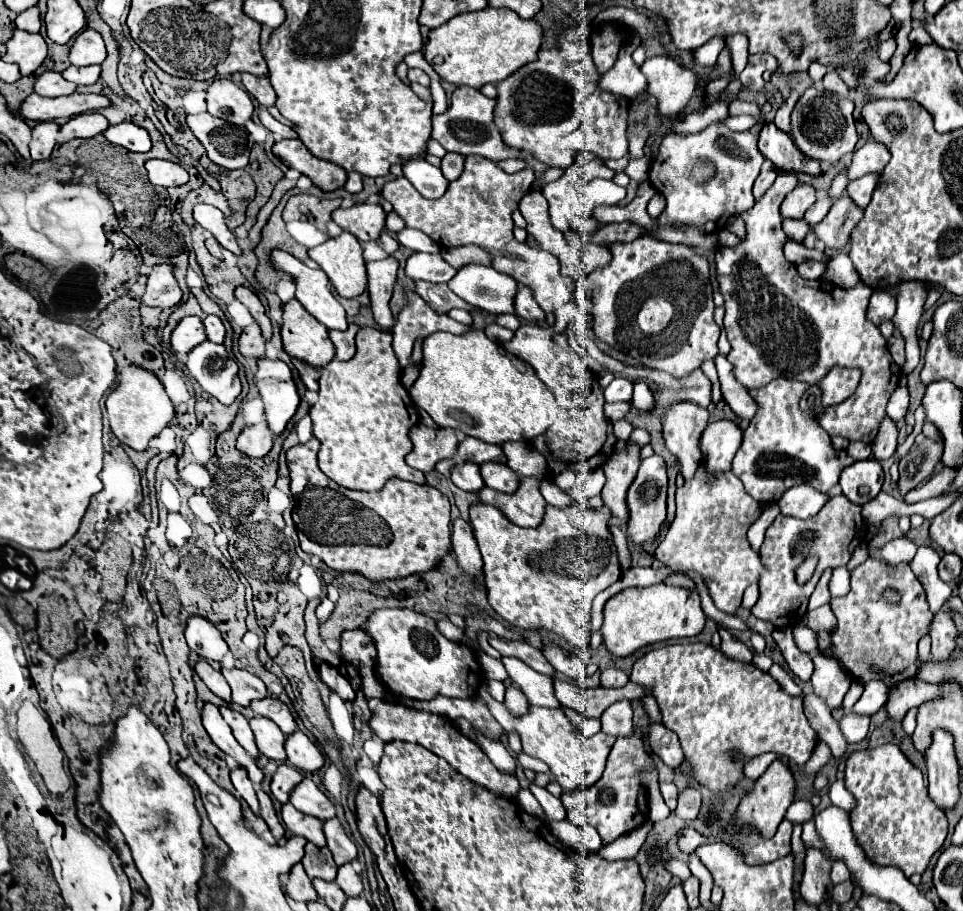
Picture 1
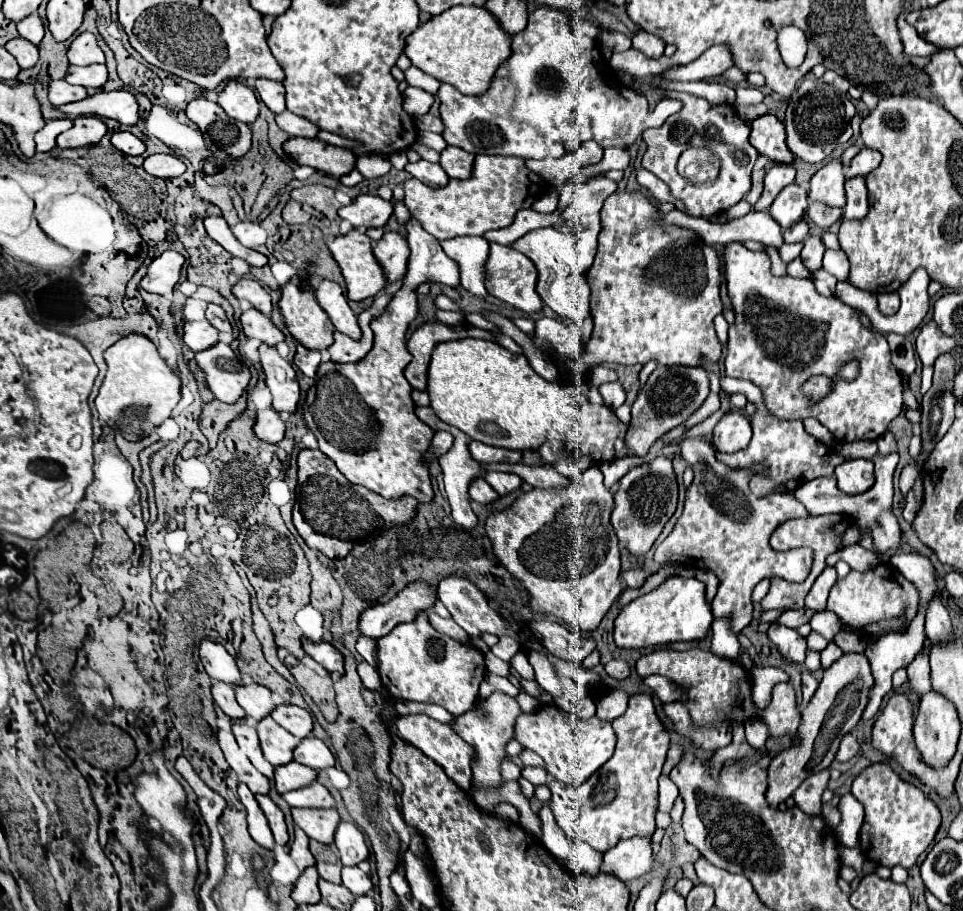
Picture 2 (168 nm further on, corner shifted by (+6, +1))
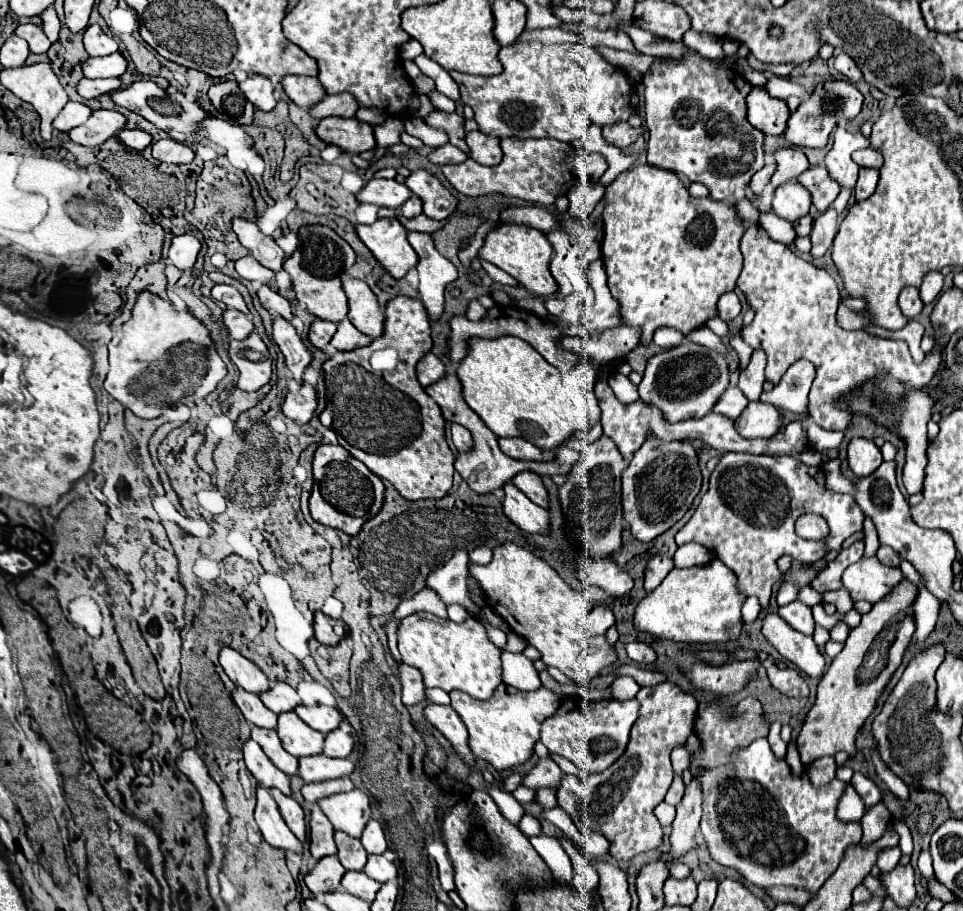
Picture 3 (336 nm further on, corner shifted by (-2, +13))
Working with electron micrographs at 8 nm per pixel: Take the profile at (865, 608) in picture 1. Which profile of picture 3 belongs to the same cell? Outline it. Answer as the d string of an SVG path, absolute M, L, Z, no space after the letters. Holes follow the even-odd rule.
M861 557L843 573L843 587L853 601L877 603L903 581L903 573L897 567L879 563L877 557Z

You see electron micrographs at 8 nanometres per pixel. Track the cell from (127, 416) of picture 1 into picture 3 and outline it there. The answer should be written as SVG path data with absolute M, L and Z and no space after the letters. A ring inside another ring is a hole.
M143 291L133 307L133 317L121 325L121 329L113 335L109 343L109 375L105 379L105 391L117 399L125 409L133 411L141 419L155 419L159 417L165 407L173 407L179 401L185 403L187 399L205 397L209 395L217 383L227 375L225 363L213 355L213 343L209 331L189 313L177 313L171 309L169 301L163 301L147 291Z

